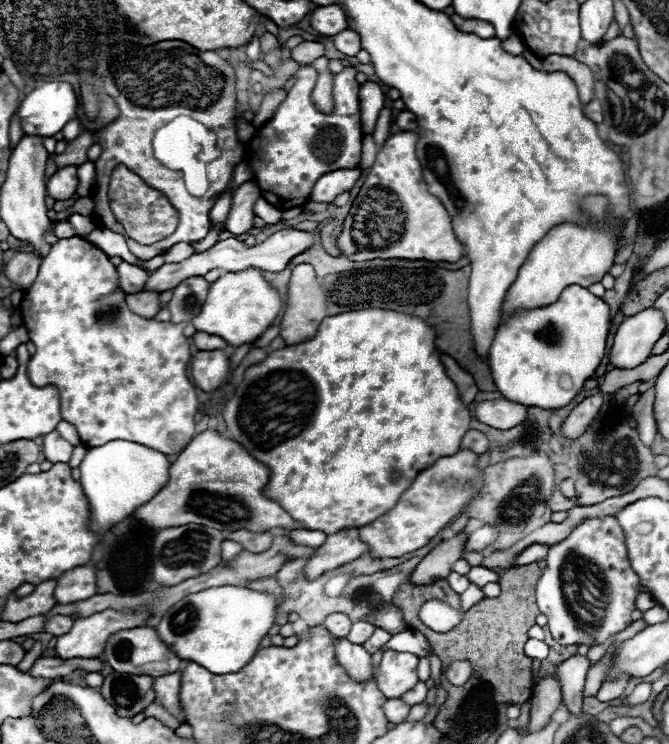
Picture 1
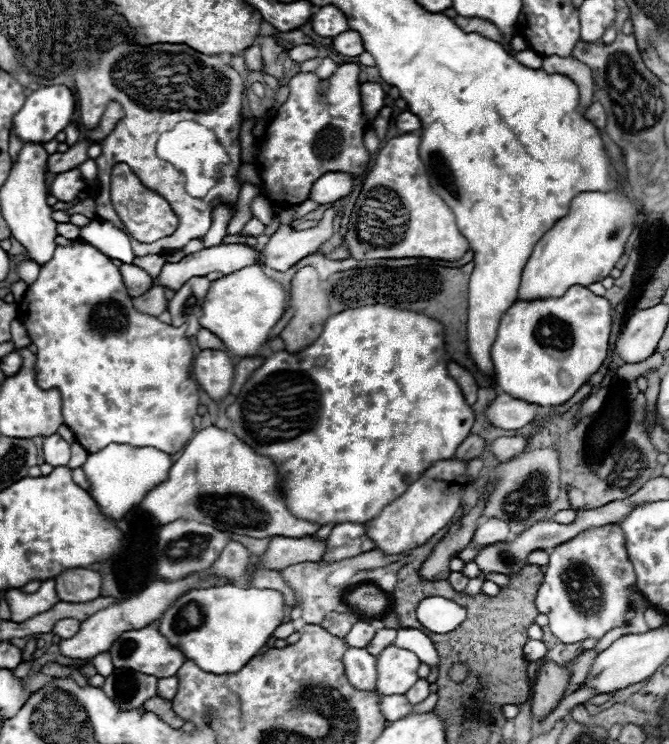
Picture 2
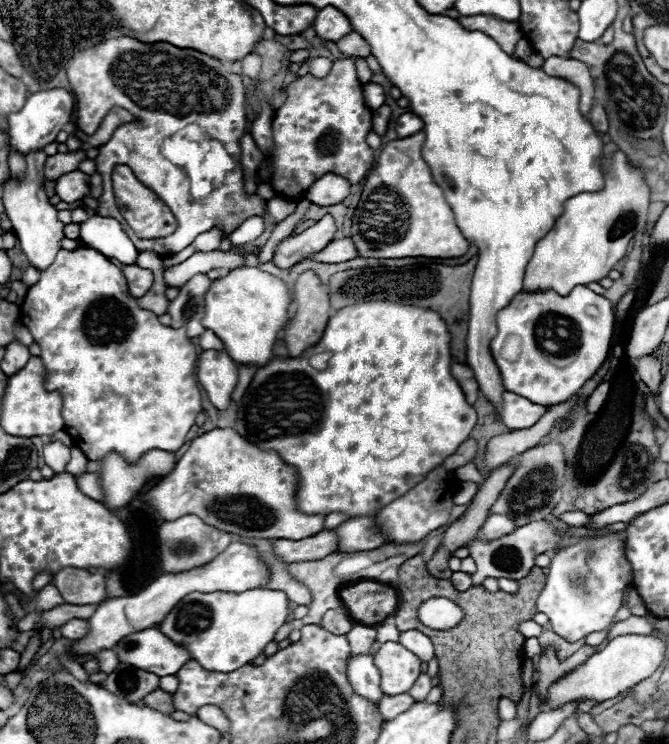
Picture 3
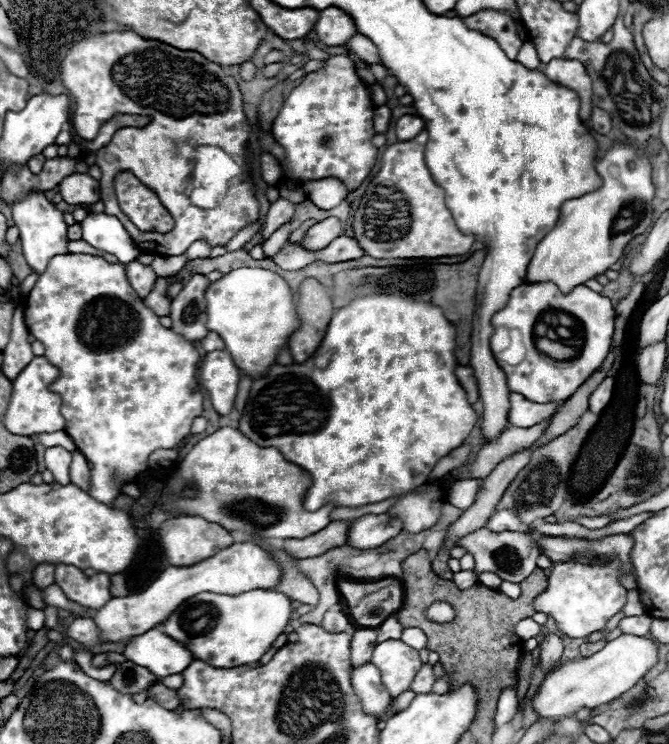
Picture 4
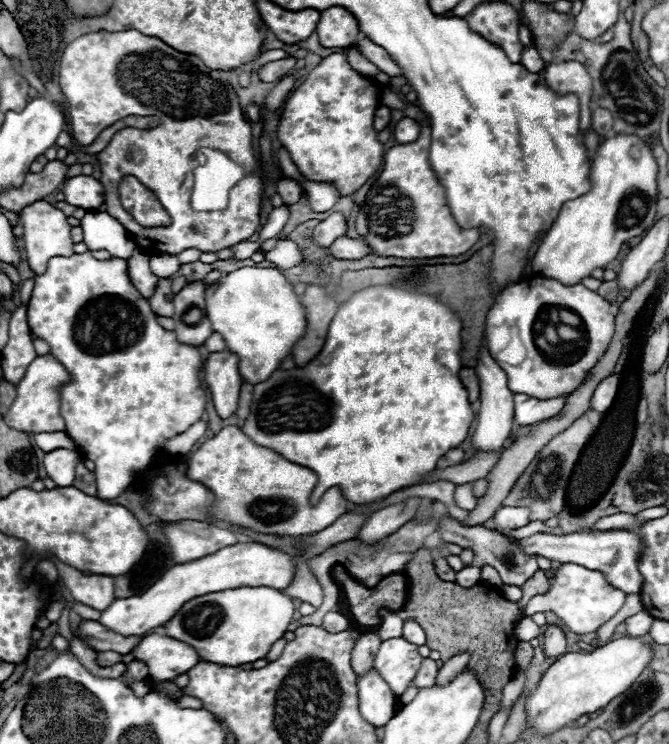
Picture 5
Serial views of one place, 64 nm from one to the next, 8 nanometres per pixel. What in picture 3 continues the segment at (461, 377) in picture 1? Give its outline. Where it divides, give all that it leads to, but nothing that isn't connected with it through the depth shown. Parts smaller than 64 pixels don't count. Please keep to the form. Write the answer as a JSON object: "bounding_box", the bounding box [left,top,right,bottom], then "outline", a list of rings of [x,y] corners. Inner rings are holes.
{"bounding_box":[452,364,478,404],"outline":[[[452,364],[452,376],[458,380],[460,388],[464,390],[466,400],[470,404],[474,404],[476,398],[478,398],[478,382],[474,378],[474,372],[464,364]]]}

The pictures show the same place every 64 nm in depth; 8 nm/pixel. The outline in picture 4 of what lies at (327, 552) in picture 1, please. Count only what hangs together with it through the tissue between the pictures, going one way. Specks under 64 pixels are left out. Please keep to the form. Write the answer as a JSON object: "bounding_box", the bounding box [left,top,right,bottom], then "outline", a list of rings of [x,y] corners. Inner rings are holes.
{"bounding_box":[346,512,402,550],"outline":[[[390,512],[366,514],[354,520],[346,544],[352,544],[354,548],[362,548],[362,550],[378,548],[386,540],[394,538],[400,530],[402,530],[402,522],[398,522],[398,518],[392,518]]]}

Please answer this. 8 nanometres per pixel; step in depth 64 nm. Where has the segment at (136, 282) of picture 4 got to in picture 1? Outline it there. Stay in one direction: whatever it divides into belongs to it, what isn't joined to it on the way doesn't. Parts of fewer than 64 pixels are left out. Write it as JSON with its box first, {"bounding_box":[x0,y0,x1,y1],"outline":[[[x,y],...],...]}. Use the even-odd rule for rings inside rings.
{"bounding_box":[116,262,148,294],"outline":[[[122,262],[116,270],[118,270],[118,276],[120,276],[120,288],[126,294],[134,294],[134,290],[144,290],[146,278],[148,278],[146,270],[142,270],[140,266],[128,264],[128,262]]]}

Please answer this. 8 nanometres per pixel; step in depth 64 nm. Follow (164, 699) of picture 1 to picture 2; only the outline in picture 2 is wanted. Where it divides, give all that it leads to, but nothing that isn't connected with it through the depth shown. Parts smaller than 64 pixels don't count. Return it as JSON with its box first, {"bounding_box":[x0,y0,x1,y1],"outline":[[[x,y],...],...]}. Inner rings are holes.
{"bounding_box":[158,676,178,700],"outline":[[[170,676],[170,678],[160,678],[158,680],[158,694],[166,700],[172,700],[178,692],[178,678]]]}

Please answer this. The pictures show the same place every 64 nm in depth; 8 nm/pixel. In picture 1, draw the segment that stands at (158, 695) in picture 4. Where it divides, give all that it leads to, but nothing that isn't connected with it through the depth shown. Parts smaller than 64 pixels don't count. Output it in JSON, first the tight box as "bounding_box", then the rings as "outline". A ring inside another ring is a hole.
{"bounding_box":[144,702,180,728],"outline":[[[152,702],[146,710],[144,710],[144,714],[146,716],[154,716],[154,718],[158,718],[160,722],[164,722],[168,728],[178,728],[180,726],[180,720],[178,718],[174,718],[162,704],[158,704],[158,702]]]}

